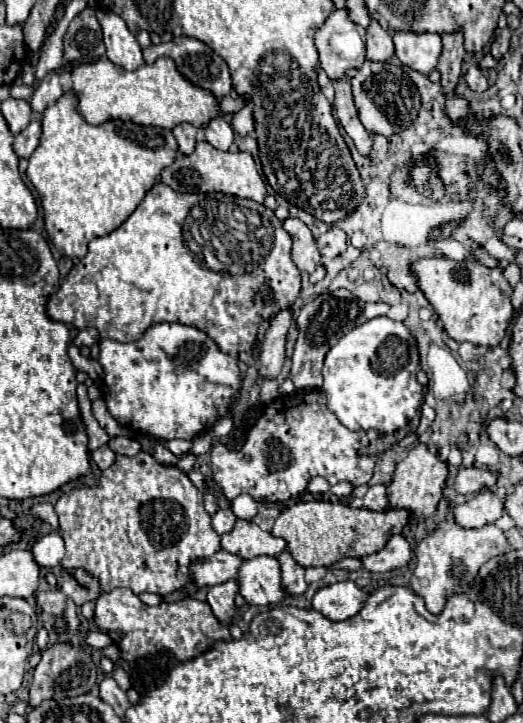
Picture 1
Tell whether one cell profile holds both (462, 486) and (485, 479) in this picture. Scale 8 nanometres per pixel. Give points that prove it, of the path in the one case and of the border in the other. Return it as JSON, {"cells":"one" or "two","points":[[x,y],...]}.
{"cells":"one","points":[[474,480]]}

